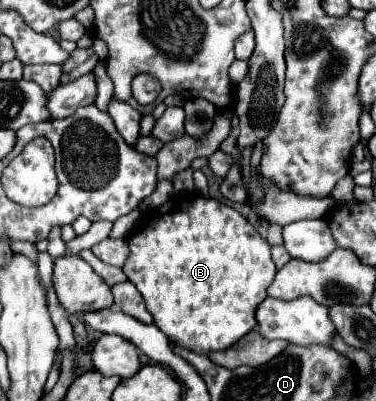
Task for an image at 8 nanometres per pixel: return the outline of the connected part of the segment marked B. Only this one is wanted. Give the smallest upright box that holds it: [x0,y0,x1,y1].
[123,193,277,355]

